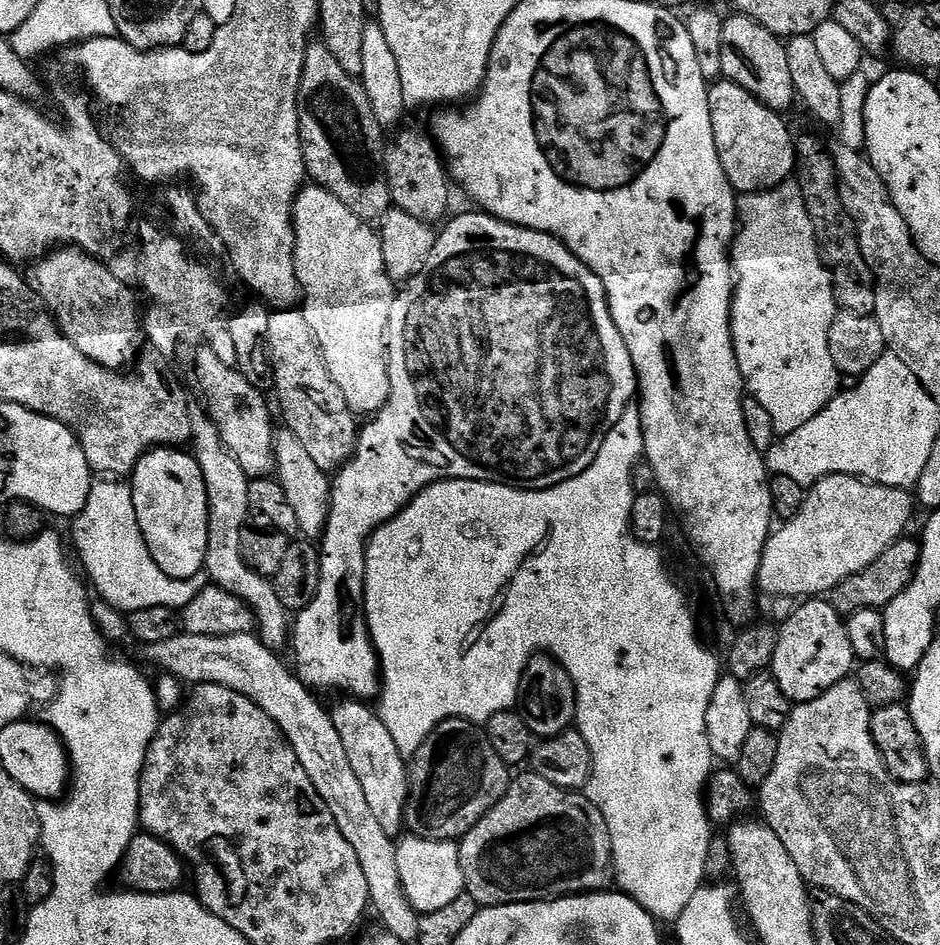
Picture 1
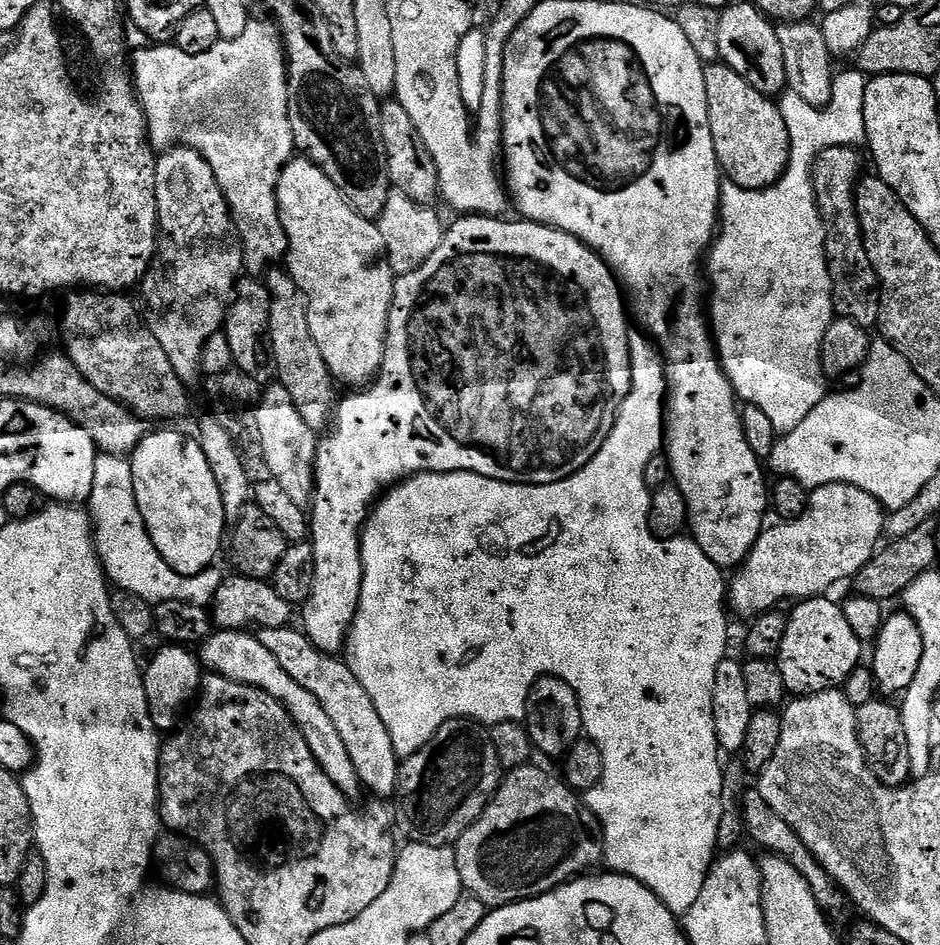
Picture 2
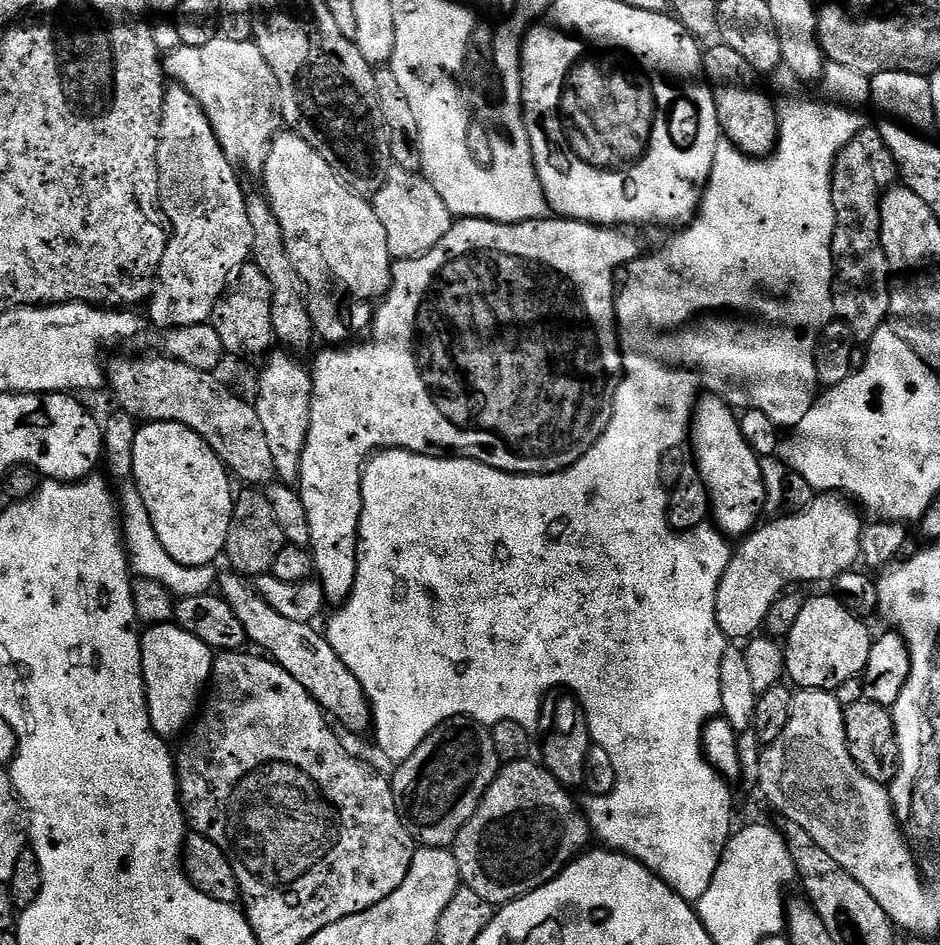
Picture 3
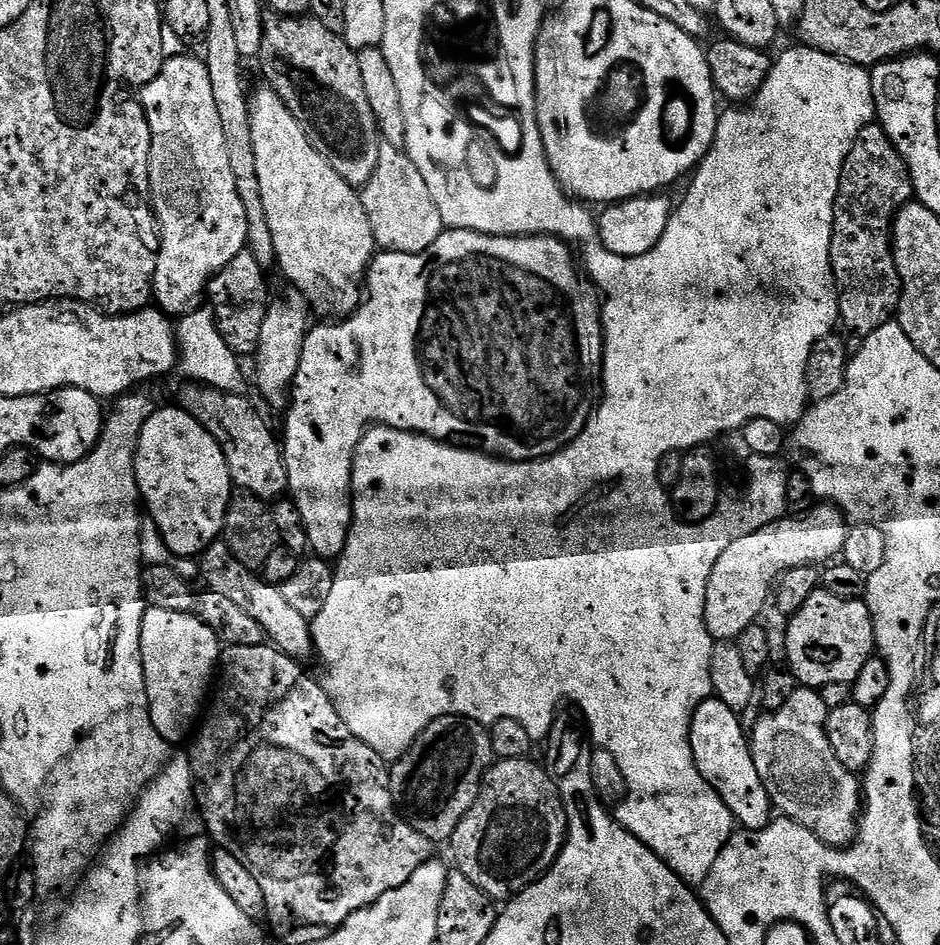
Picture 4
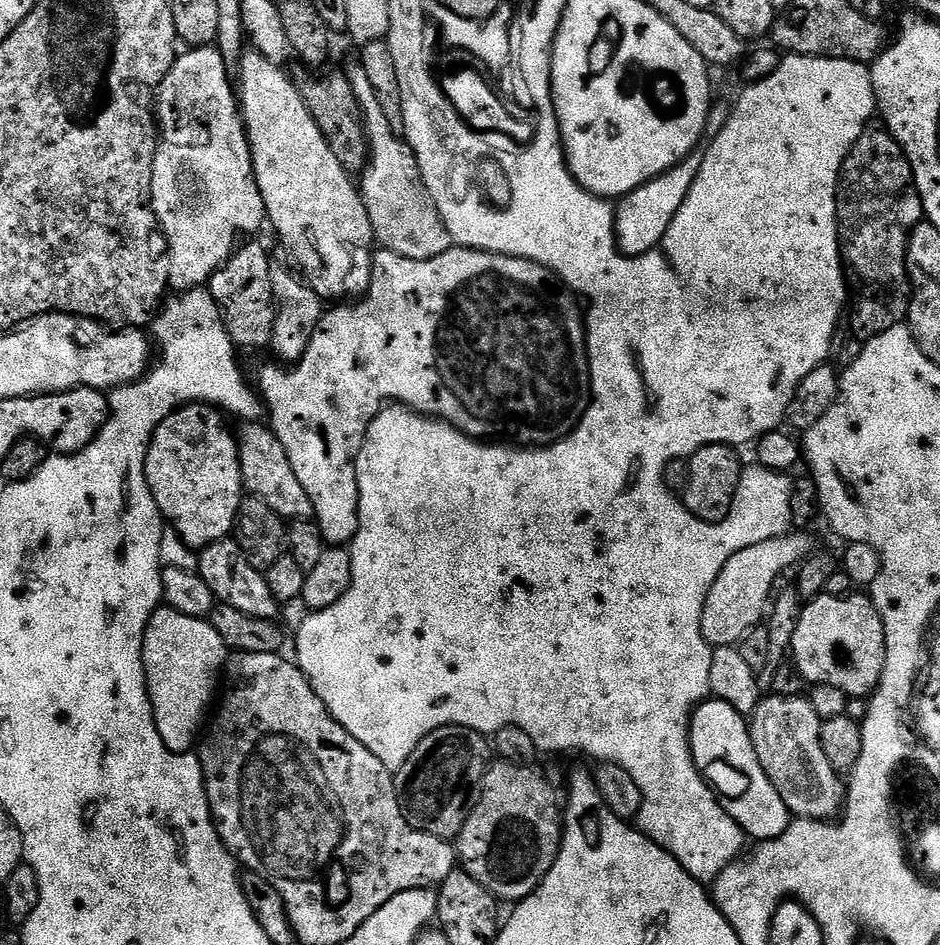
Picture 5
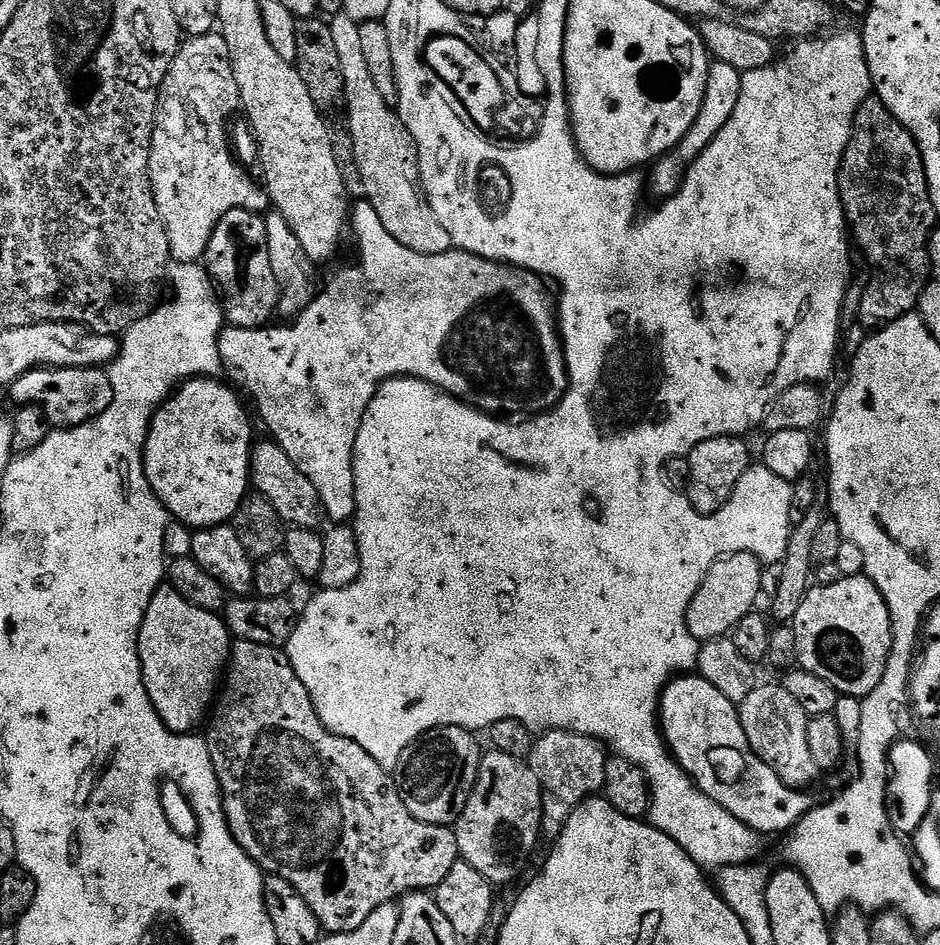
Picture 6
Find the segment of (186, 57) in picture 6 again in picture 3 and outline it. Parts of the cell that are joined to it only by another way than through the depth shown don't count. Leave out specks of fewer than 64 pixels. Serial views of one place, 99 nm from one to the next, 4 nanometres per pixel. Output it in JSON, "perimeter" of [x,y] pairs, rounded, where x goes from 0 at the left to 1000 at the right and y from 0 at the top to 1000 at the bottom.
{"perimeter":[[[183,91],[174,98],[166,170],[171,225],[185,243],[166,289],[157,334],[173,349],[220,343],[245,290],[265,278],[268,244],[251,180],[240,169],[216,116],[197,93]]]}

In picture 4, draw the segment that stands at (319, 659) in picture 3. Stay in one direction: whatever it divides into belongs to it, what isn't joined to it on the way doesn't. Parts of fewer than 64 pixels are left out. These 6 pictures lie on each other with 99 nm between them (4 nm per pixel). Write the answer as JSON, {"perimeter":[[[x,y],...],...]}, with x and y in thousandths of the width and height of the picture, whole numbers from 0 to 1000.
{"perimeter":[[[241,575],[223,577],[212,589],[211,596],[213,610],[221,617],[218,618],[220,625],[236,629],[244,637],[250,637],[255,644],[262,646],[262,650],[266,650],[266,654],[270,654],[270,658],[279,662],[282,674],[296,689],[320,701],[327,699],[328,693],[333,693],[331,659],[321,654],[317,646],[311,644],[304,633],[300,633],[295,619],[285,617],[276,604],[257,599],[257,595],[253,595],[251,587],[243,581]]]}

